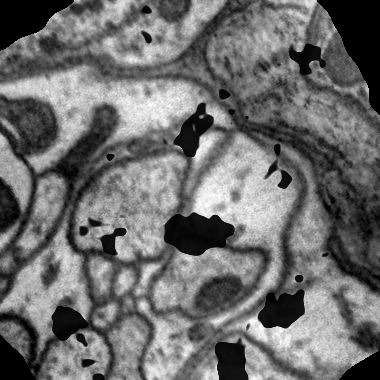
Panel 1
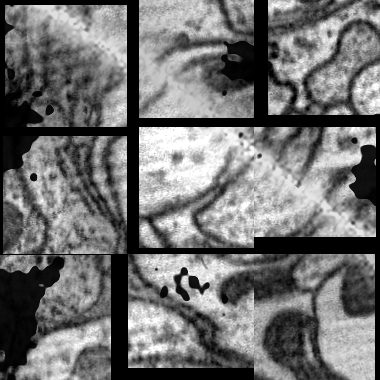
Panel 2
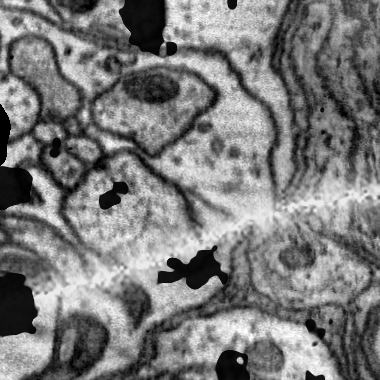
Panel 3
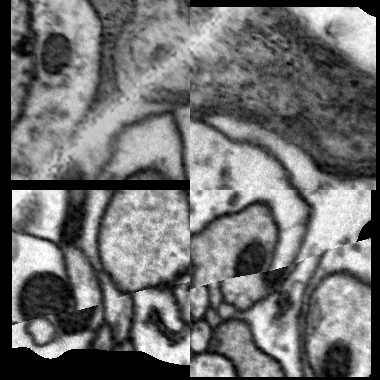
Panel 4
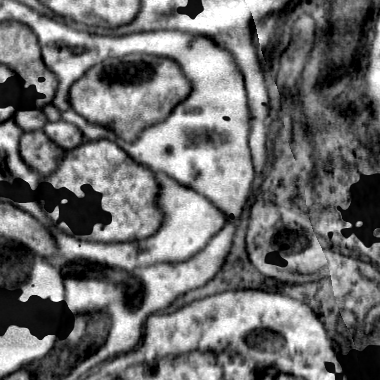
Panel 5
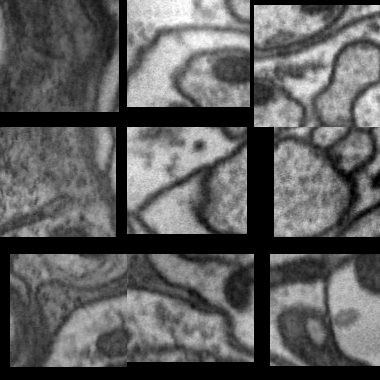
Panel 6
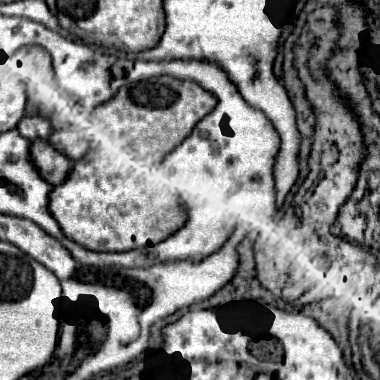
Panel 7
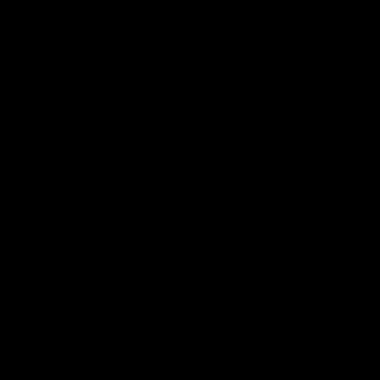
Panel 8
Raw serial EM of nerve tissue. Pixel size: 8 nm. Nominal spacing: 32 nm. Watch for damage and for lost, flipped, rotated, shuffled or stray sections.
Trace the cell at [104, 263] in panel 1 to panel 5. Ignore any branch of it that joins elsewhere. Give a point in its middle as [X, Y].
[34, 149]

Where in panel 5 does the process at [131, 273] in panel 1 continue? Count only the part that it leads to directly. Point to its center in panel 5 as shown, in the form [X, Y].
[64, 135]

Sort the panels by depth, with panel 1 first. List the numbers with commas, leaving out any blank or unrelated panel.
1, 2, 7, 3, 4, 6, 5

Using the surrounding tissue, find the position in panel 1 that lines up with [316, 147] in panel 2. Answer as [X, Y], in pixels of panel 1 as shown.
[86, 285]

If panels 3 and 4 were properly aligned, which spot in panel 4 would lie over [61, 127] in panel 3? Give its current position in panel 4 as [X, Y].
[209, 325]

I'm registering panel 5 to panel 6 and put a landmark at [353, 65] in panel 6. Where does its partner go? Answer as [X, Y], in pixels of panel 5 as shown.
[21, 44]

